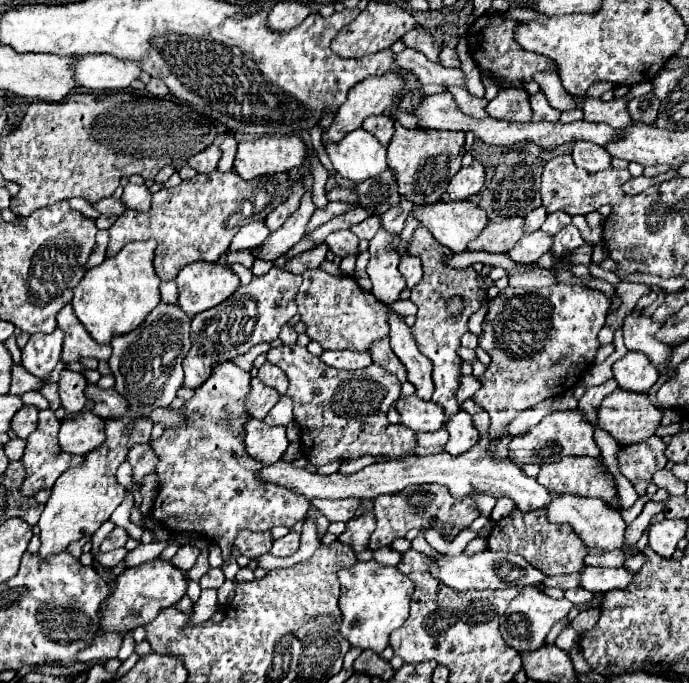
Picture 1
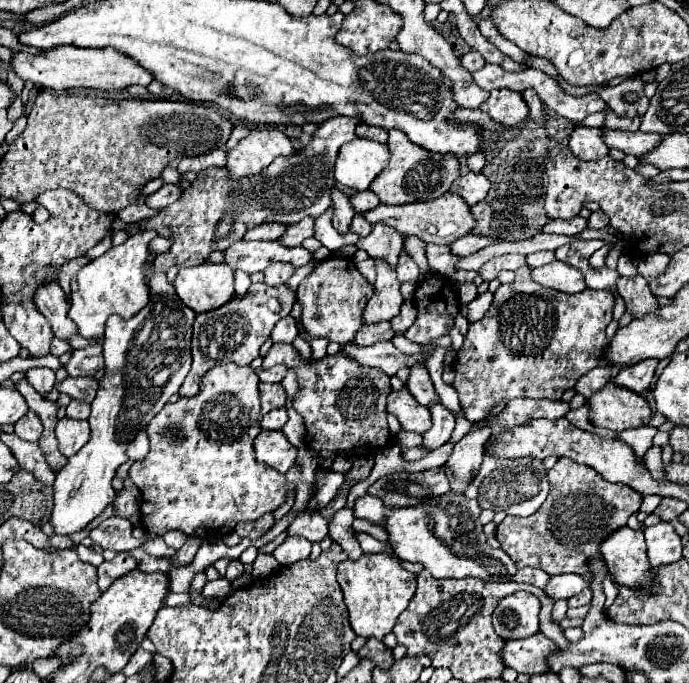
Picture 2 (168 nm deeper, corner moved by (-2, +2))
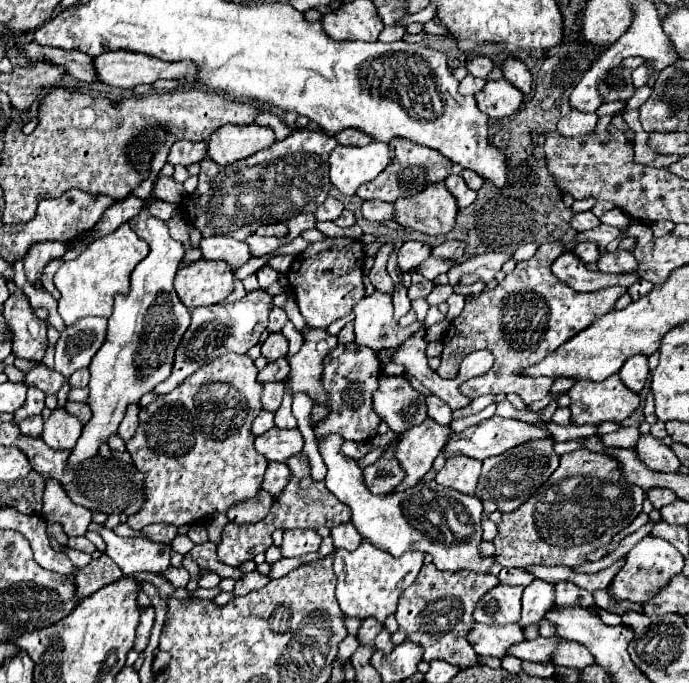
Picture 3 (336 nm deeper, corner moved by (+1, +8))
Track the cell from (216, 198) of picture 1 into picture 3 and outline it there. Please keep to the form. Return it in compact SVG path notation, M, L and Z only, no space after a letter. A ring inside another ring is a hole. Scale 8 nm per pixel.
M297 130L291 136L287 136L281 142L275 142L269 148L269 176L265 172L265 166L239 166L237 174L227 174L223 166L217 166L209 158L201 162L201 172L199 172L199 186L191 198L197 198L197 212L191 218L193 226L201 230L203 236L231 236L235 240L245 240L259 228L261 224L275 224L275 222L287 222L289 218L301 214L301 212L315 212L319 204L329 194L331 182L327 176L327 156L331 150L337 146L337 140L321 130Z

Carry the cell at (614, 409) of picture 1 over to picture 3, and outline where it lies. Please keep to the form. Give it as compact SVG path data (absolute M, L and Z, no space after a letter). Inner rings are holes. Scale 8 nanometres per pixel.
M617 374L609 376L603 382L589 382L589 380L579 380L575 386L569 390L571 398L571 422L581 426L581 424L601 424L601 422L621 422L629 418L635 408L639 406L639 396L631 392Z

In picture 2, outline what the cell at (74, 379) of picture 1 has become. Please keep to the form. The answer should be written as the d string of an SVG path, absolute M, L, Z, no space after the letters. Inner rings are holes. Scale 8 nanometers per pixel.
M72 400L66 408L66 416L68 418L76 418L76 420L86 420L90 416L90 406L86 402L78 402L78 400Z

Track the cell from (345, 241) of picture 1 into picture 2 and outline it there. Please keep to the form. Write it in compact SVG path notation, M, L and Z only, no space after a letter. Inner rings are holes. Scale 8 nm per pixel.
M332 186L332 204L334 204L334 208L336 208L334 218L332 218L334 228L336 228L340 234L350 232L350 222L352 222L356 210L354 210L352 204L348 202L346 194L342 194L336 186Z

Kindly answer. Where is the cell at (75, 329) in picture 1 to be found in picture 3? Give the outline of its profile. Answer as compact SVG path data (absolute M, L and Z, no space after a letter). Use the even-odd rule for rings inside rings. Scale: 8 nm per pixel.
M43 240L43 244L33 244L27 250L25 260L25 276L27 280L33 284L37 274L41 272L41 268L51 260L51 258L59 258L65 254L65 244L59 244L55 240Z

